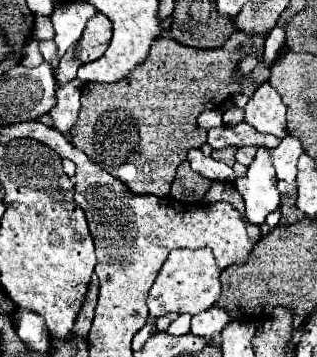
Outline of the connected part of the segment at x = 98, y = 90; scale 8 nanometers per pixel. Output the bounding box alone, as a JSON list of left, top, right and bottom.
[71,32,271,196]

